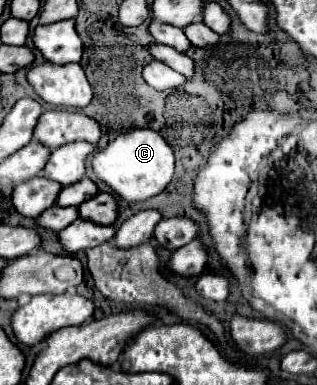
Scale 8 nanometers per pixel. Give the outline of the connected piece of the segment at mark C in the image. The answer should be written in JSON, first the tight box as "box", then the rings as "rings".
{"box":[91,129,175,203],"rings":[[[133,129],[129,133],[117,135],[105,149],[93,153],[91,165],[97,179],[107,183],[117,197],[133,203],[145,201],[161,193],[169,185],[175,171],[175,157],[171,147],[163,141],[157,131]]]}

